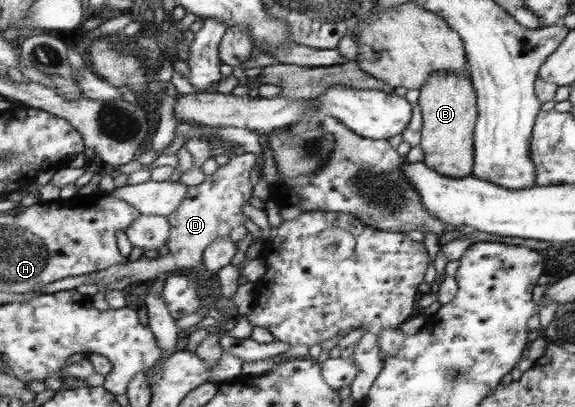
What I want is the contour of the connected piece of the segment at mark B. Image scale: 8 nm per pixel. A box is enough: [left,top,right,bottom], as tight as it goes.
[419,73,478,178]

